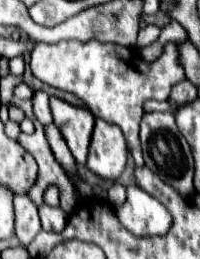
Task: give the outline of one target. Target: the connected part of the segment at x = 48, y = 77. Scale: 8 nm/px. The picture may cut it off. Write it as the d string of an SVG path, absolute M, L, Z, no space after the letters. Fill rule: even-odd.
M94 39L86 43L82 41L60 41L54 45L36 43L30 59L30 69L34 77L40 79L42 83L76 95L92 111L94 117L118 125L128 141L128 147L138 167L144 165L138 139L138 125L144 115L142 105L150 99L166 101L172 85L184 81L180 63L176 63L176 47L172 47L172 43L166 43L164 55L154 63L146 63L132 49L124 49L112 43L100 43Z

